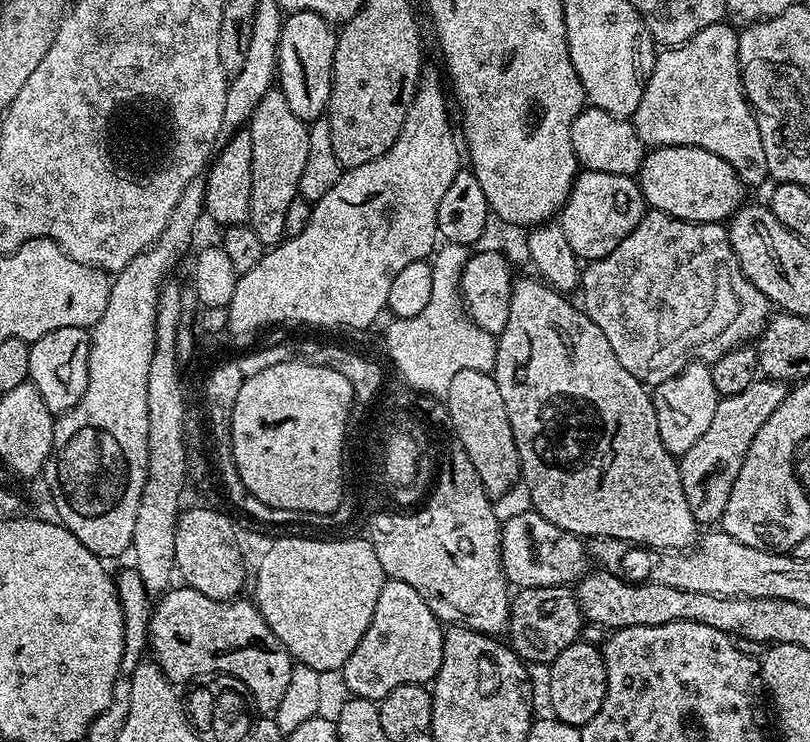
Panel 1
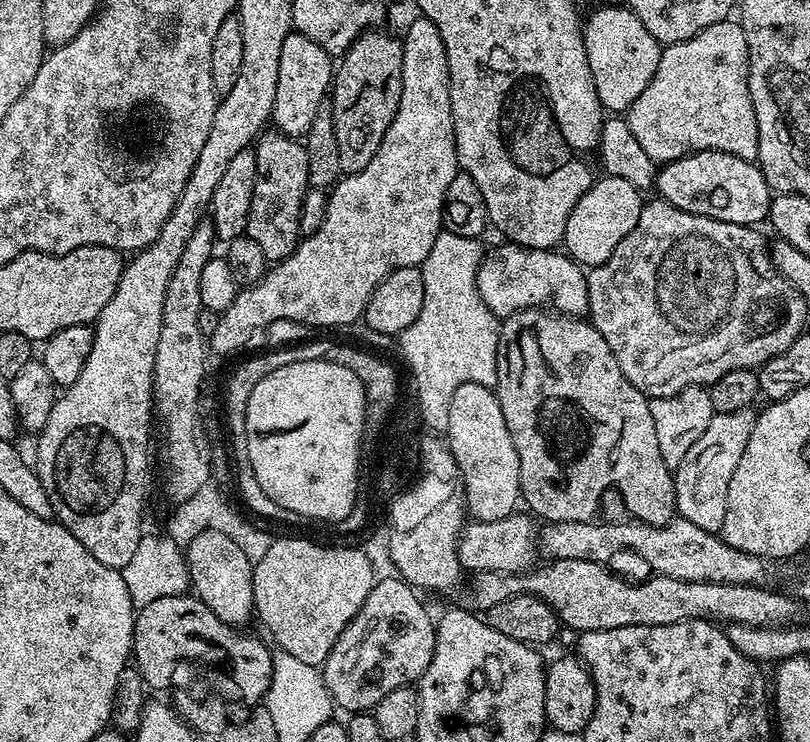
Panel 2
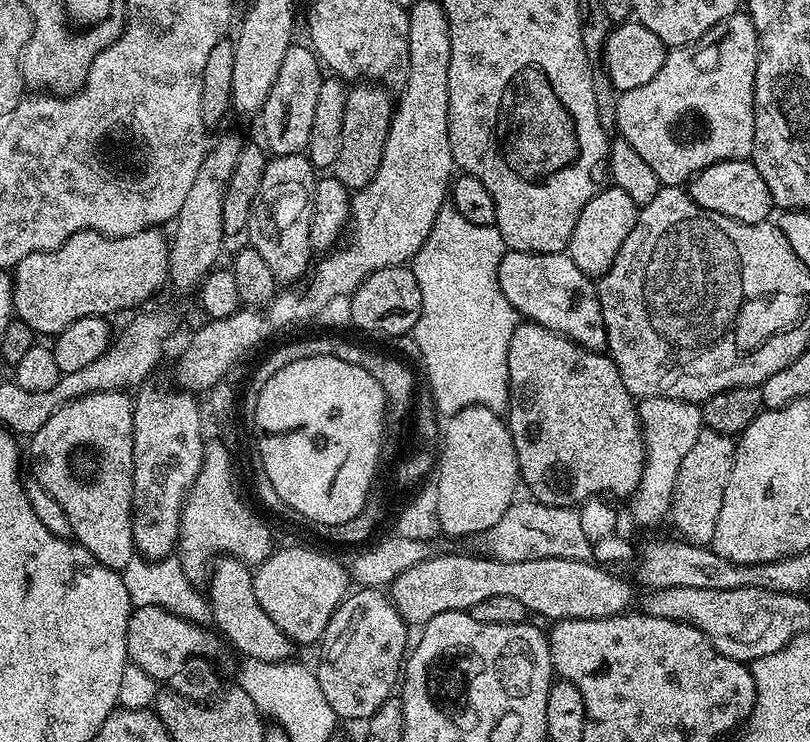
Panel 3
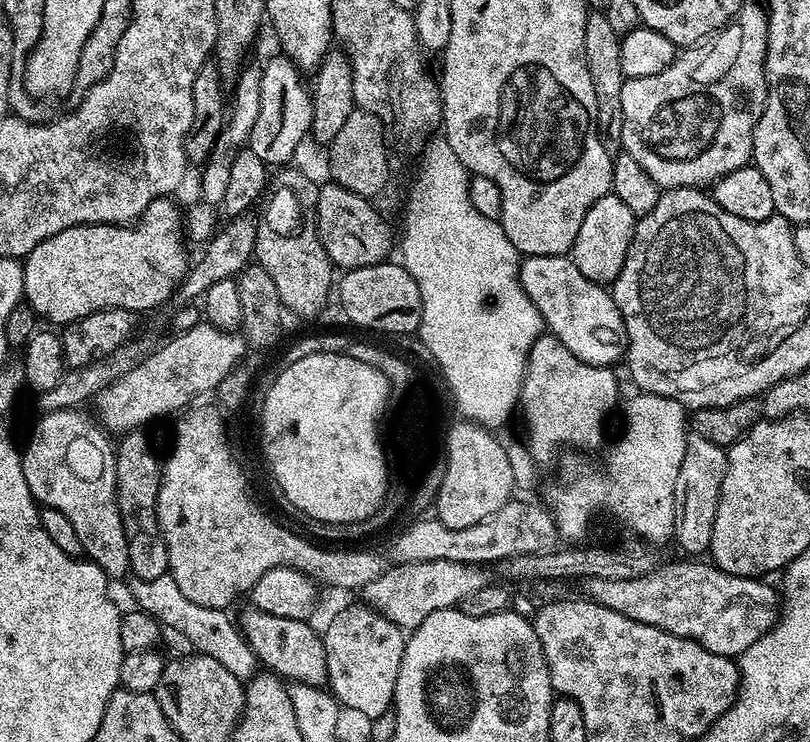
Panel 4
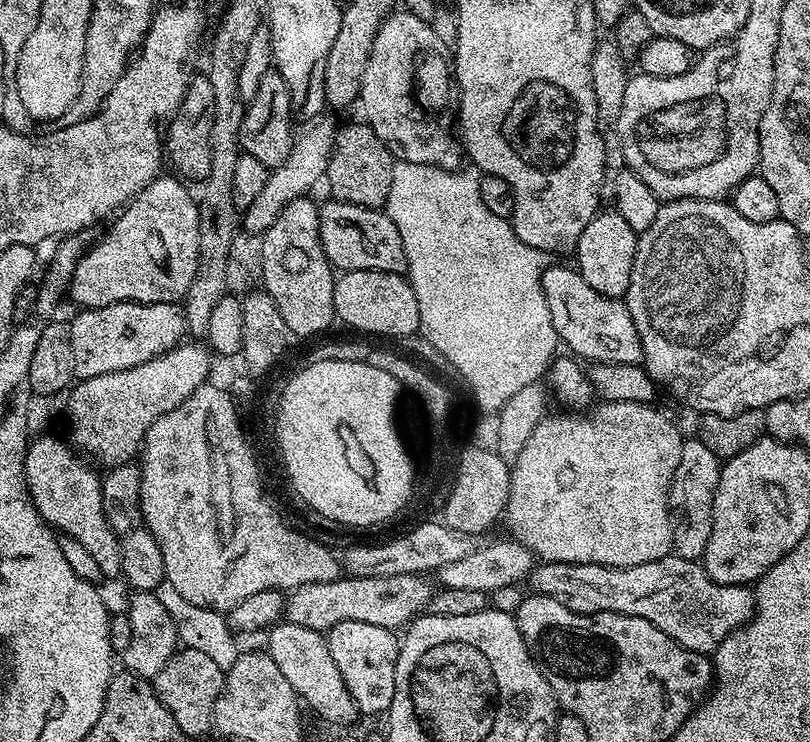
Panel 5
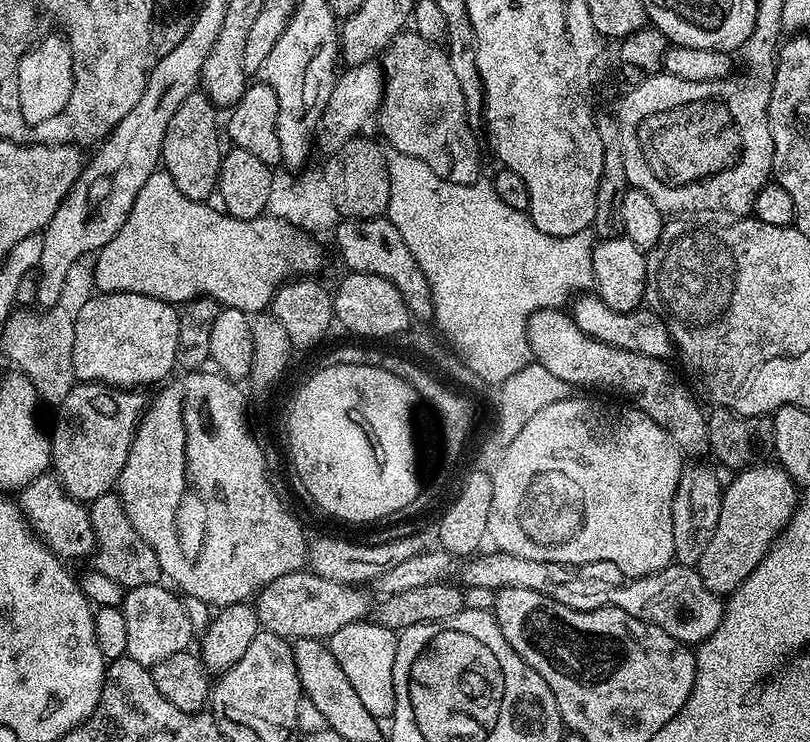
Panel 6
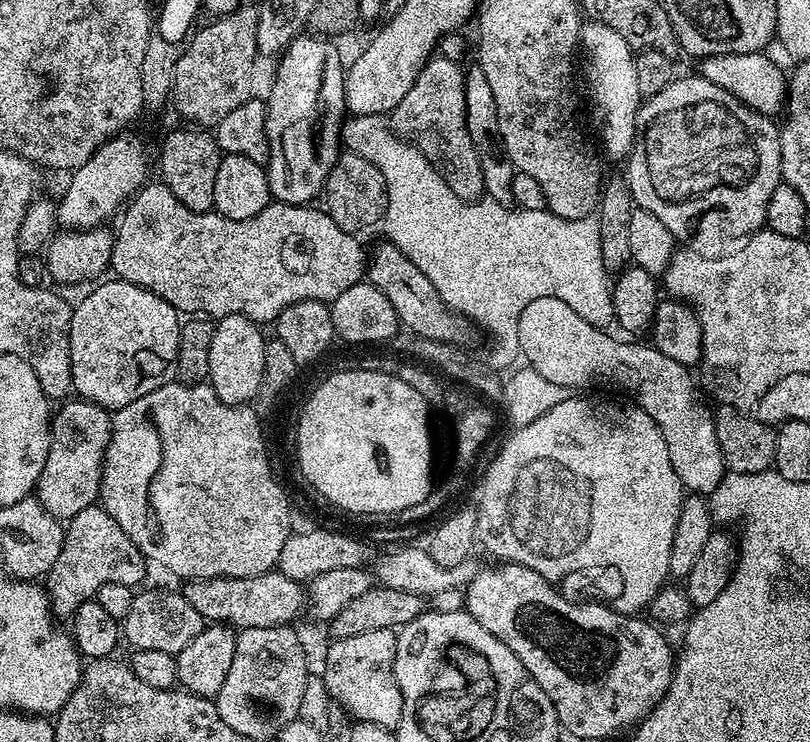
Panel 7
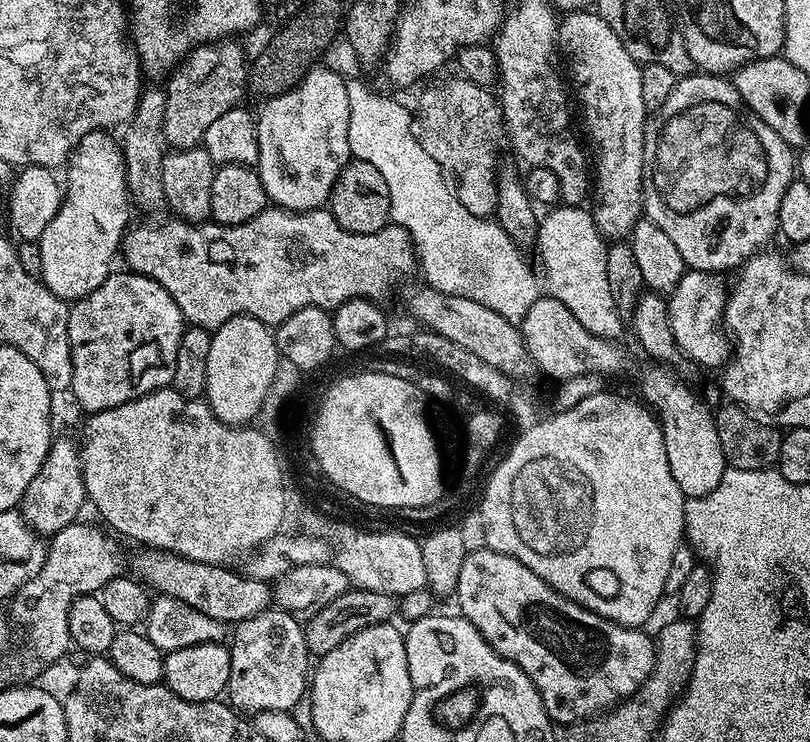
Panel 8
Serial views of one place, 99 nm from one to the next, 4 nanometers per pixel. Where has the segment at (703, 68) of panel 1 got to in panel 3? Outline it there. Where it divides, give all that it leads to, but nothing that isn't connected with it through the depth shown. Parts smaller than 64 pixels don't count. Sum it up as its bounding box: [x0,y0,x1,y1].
[616,10,760,186]

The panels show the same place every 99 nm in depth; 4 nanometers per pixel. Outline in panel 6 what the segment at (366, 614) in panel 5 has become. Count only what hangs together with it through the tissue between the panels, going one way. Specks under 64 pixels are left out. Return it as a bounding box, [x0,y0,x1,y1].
[254,570,374,641]

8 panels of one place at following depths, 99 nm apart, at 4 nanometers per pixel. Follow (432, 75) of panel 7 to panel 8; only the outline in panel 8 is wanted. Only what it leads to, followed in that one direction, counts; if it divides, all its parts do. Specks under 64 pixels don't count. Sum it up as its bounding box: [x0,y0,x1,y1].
[414,74,501,217]

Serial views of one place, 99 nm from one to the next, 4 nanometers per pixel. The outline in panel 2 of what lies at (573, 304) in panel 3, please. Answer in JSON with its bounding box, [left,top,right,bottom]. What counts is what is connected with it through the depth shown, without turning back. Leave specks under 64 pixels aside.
[476,242,588,318]

